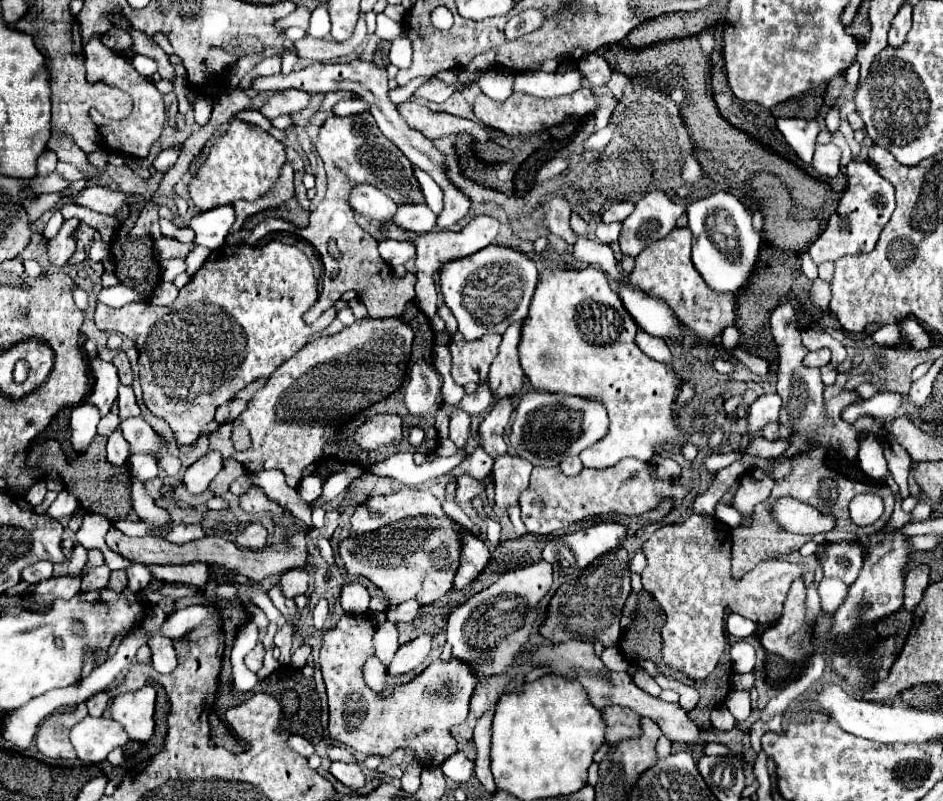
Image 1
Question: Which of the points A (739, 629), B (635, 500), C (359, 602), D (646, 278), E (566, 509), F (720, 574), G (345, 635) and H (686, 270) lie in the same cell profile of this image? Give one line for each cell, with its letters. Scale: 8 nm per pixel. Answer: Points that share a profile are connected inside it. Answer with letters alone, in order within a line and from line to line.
A
B E
C
D H
F
G

